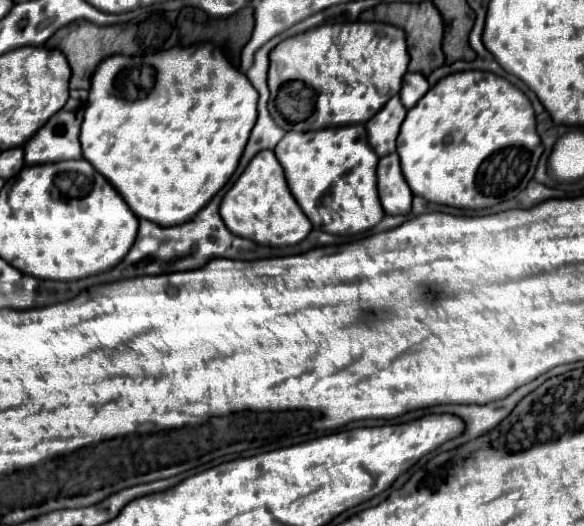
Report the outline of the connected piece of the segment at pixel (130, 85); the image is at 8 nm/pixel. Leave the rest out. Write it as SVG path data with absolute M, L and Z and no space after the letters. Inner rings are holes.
M210 42L186 48L176 46L144 58L110 56L98 64L92 76L88 108L80 132L82 154L108 182L112 182L112 186L116 186L138 218L146 218L160 226L174 226L198 214L236 172L258 116L256 102L258 92L250 80ZM140 64L154 70L154 84L146 96L136 92L136 68Z

